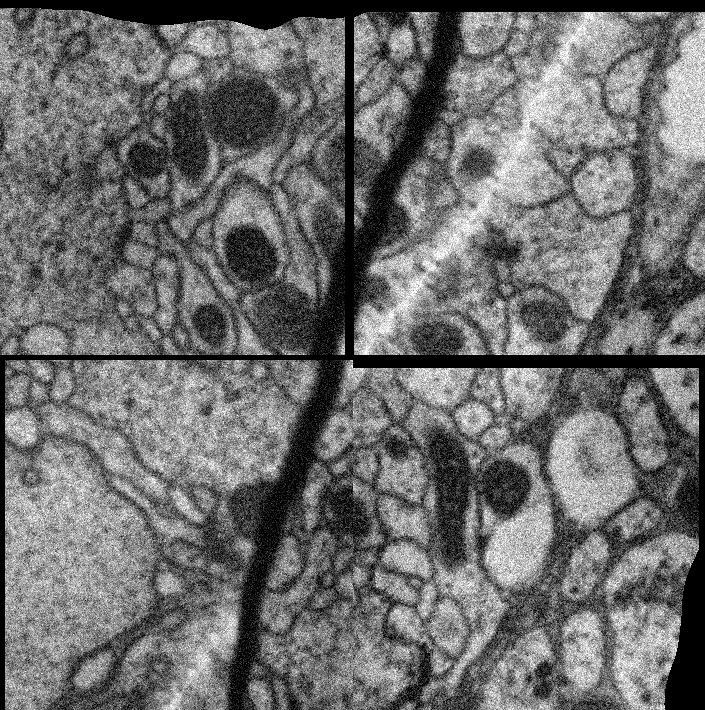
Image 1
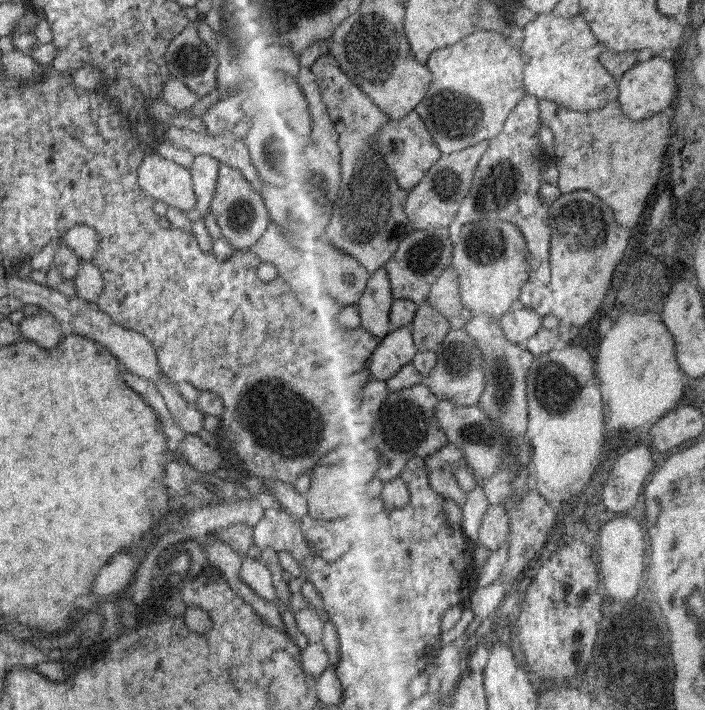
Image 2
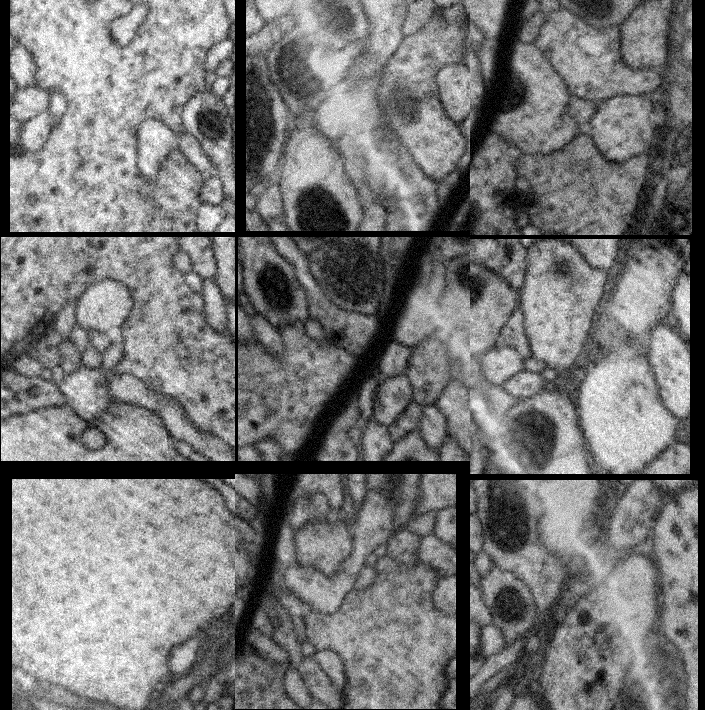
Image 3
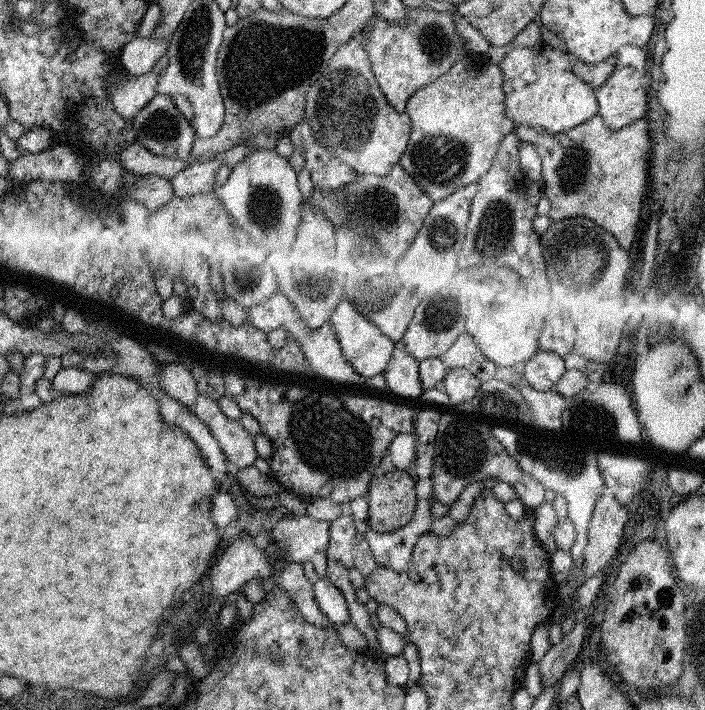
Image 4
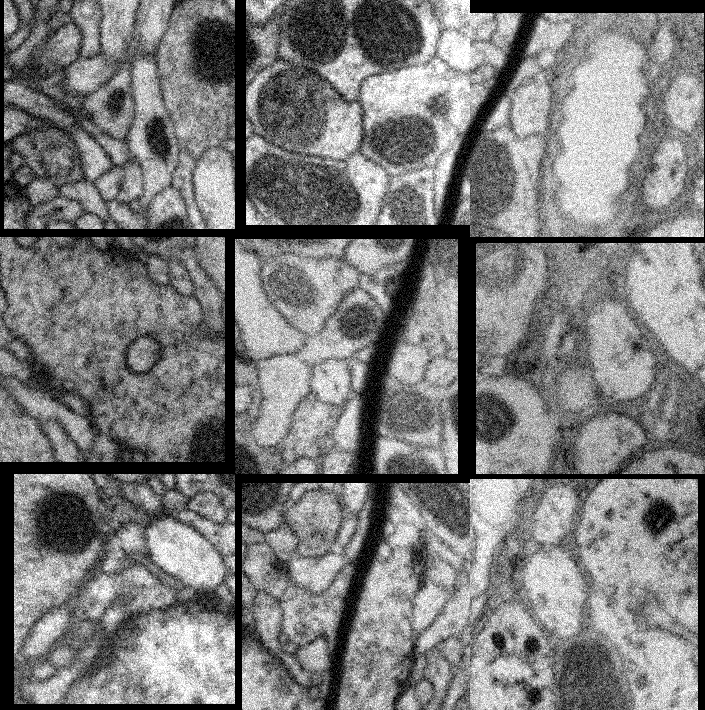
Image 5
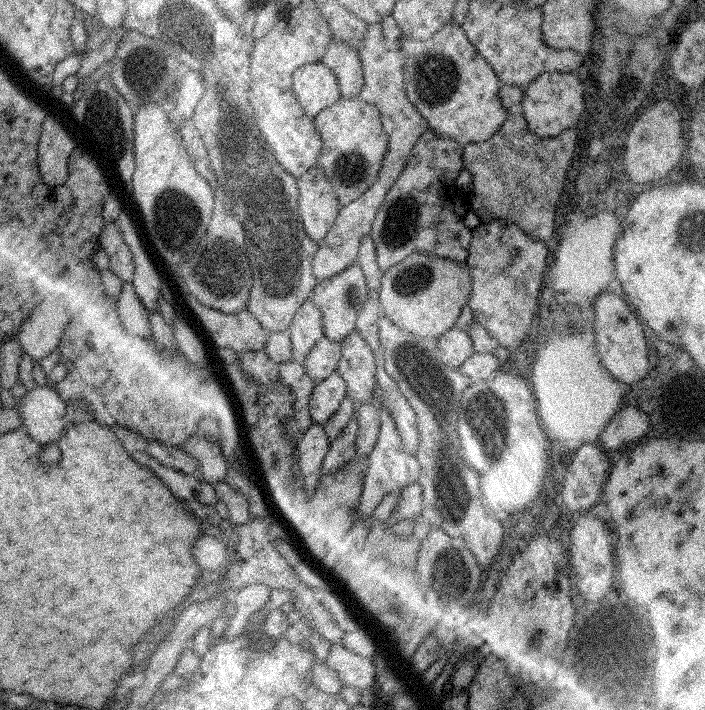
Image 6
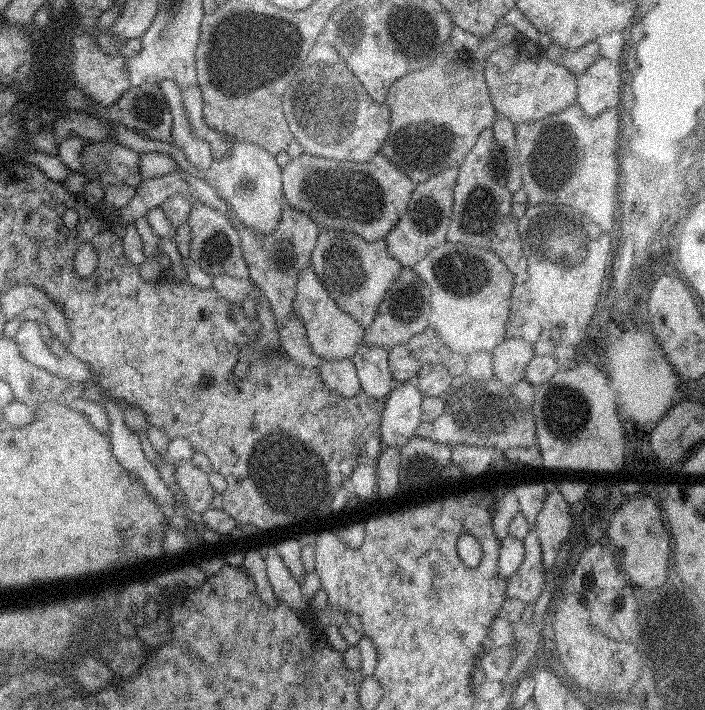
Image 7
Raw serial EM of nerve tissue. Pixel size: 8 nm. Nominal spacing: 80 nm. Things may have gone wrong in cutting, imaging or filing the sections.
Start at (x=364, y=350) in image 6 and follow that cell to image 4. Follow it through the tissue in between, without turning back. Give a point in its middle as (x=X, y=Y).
(x=462, y=386)

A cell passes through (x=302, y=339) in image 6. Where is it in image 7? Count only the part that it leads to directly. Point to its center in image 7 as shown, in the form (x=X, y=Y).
(x=373, y=364)

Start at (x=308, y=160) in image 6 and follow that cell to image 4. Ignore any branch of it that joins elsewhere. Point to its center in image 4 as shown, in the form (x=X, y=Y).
(x=347, y=109)

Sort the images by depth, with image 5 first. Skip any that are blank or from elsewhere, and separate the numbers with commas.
5, 7, 4, 2, 1, 3, 6

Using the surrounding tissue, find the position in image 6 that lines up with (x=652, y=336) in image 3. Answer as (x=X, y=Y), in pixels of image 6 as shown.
(x=597, y=301)

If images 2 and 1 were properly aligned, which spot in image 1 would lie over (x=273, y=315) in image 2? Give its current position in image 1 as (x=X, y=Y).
(x=266, y=412)

